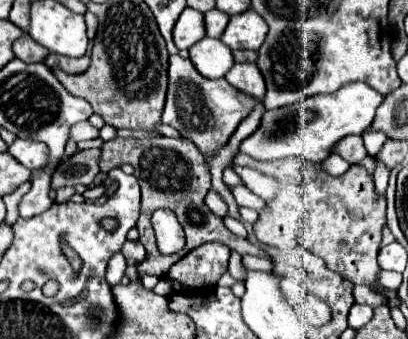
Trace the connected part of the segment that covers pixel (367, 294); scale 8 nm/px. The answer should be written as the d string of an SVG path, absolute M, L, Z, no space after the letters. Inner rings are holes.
M356 285L354 287L354 301L356 303L366 303L366 305L376 305L376 303L380 303L382 299L368 287L368 285Z

